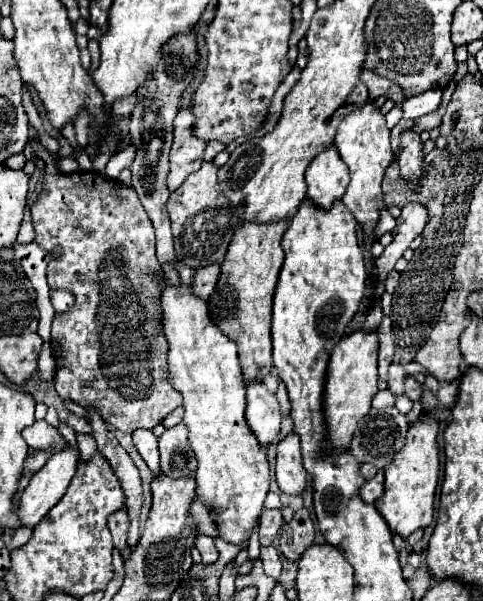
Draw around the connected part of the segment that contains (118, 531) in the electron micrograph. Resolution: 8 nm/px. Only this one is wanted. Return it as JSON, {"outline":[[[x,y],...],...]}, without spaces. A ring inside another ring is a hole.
{"outline":[[[121,508],[115,514],[111,514],[109,520],[107,520],[107,526],[111,530],[115,548],[121,550],[121,554],[127,554],[129,552],[129,548],[127,548],[127,532],[129,532],[129,516],[127,516],[127,510]]]}

